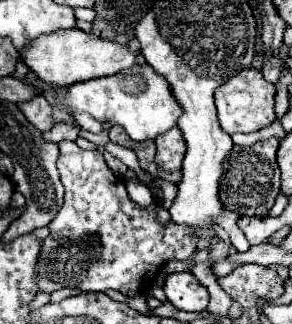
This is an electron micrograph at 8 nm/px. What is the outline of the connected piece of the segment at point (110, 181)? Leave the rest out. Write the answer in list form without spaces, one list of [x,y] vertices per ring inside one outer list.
[[[62,141],[58,171],[66,195],[62,209],[48,225],[50,235],[42,239],[36,263],[38,291],[52,293],[70,287],[78,293],[108,289],[124,295],[142,293],[166,261],[184,261],[196,251],[186,227],[160,225],[154,213],[156,205],[142,209],[128,197],[126,185],[114,177],[98,151],[84,151],[72,141]]]

